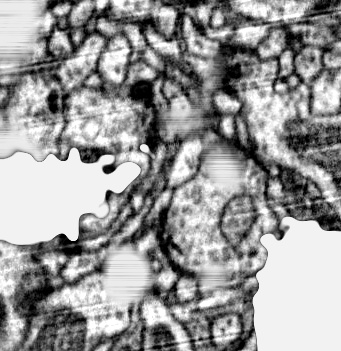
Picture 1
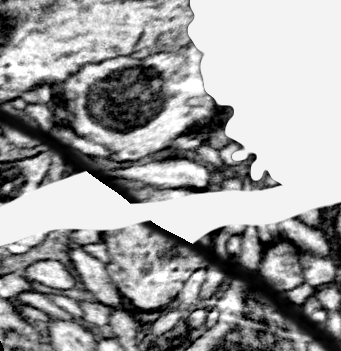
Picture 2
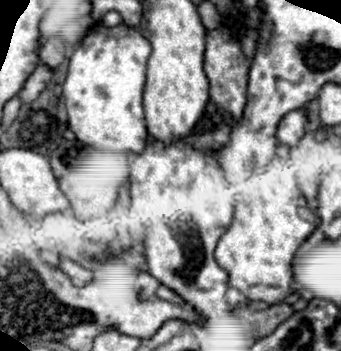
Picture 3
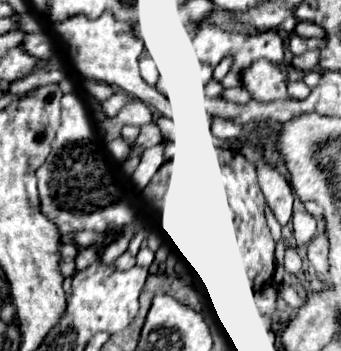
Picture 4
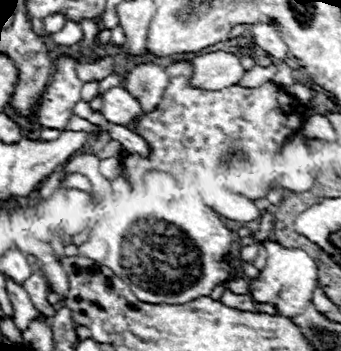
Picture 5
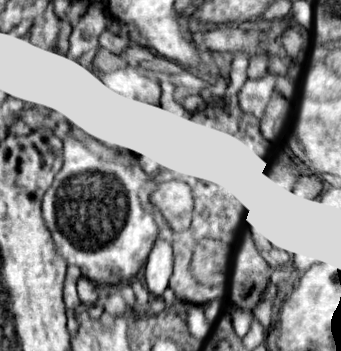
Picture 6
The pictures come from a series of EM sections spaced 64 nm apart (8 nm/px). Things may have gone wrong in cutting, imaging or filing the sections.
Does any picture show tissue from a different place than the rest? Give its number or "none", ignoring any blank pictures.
3

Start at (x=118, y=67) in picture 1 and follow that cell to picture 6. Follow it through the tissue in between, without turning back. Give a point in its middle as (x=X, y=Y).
(x=127, y=85)

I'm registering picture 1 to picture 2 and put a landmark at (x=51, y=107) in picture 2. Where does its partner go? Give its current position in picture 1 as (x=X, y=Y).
(x=74, y=253)

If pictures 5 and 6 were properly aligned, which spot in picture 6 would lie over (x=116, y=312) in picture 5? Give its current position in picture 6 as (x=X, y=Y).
(x=20, y=185)

